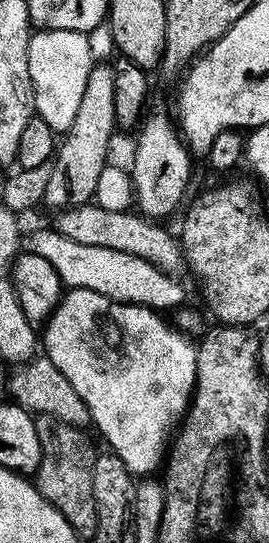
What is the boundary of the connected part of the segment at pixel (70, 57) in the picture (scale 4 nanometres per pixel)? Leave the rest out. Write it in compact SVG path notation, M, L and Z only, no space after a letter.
M73 30L32 31L31 41L27 47L29 54L29 78L33 82L35 111L57 134L65 133L73 126L77 110L81 107L81 97L85 94L85 82L93 67L91 44L88 33Z

